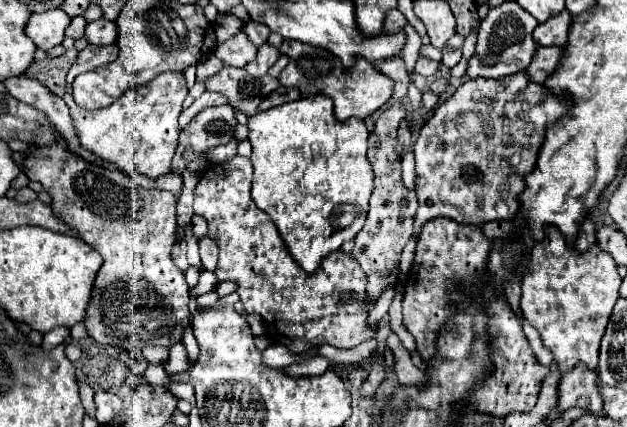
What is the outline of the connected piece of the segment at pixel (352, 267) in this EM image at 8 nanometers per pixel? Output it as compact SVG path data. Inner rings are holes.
M236 155L228 163L208 165L194 189L194 213L208 221L208 237L214 239L220 247L220 259L214 271L218 281L234 281L238 285L236 293L240 295L244 311L262 315L262 319L268 325L274 323L276 333L282 337L278 343L288 347L292 353L302 353L314 345L324 345L324 343L334 345L338 349L352 349L362 341L374 339L378 335L378 325L370 325L368 313L362 309L362 305L368 301L366 273L362 271L354 255L338 249L328 257L324 257L314 273L306 273L290 257L276 225L252 201L250 183L252 183L252 161L250 157Z

